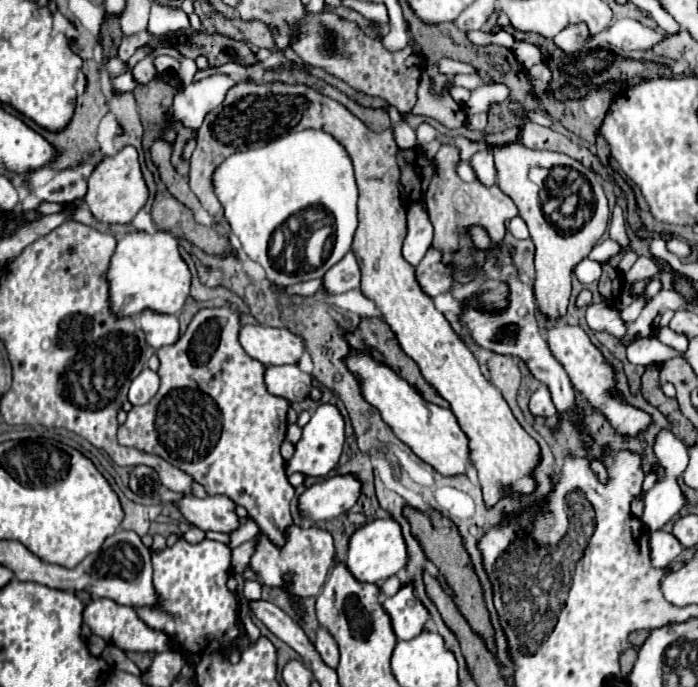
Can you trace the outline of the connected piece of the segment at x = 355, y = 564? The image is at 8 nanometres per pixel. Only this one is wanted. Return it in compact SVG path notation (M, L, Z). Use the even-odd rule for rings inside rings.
M374 520L360 526L348 540L346 568L358 582L382 582L406 566L406 544L400 532L400 526L392 520Z

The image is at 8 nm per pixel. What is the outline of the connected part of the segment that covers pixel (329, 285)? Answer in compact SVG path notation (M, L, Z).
M348 252L338 264L334 264L322 278L322 288L330 294L342 294L360 286L360 270L356 256Z

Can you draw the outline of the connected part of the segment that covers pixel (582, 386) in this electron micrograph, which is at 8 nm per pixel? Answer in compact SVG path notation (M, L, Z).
M550 324L546 326L546 340L548 344L556 344L556 360L564 366L564 370L568 372L574 388L600 412L604 414L610 424L624 436L634 438L638 432L646 430L646 426L650 424L650 416L642 410L636 410L634 406L626 404L624 400L620 400L618 396L612 394L614 388L614 374L612 368L606 364L606 360L602 358L600 350L590 342L588 334L580 328L580 326L570 326L570 324Z

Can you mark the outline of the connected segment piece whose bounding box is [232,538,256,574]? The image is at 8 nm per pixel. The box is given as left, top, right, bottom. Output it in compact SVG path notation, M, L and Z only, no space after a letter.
M252 538L252 540L240 544L238 548L232 550L232 568L234 568L234 572L240 574L250 564L250 556L254 554L254 540L256 538Z

